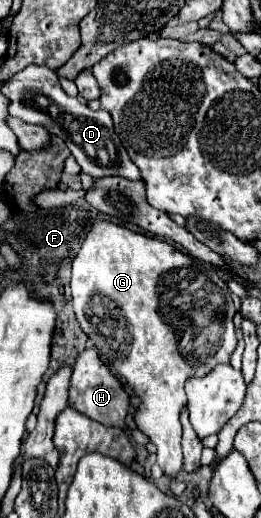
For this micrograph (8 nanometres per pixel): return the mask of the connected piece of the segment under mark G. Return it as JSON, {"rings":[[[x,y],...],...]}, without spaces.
{"rings":[[[106,219],[94,221],[78,255],[72,261],[72,297],[80,327],[94,343],[102,361],[126,379],[138,393],[142,405],[134,415],[136,425],[158,447],[158,465],[168,479],[176,479],[182,471],[182,425],[180,409],[186,405],[184,383],[188,377],[202,377],[218,363],[228,363],[238,343],[234,333],[234,303],[228,285],[218,277],[212,265],[190,257],[178,247],[158,239],[134,233]]]}

